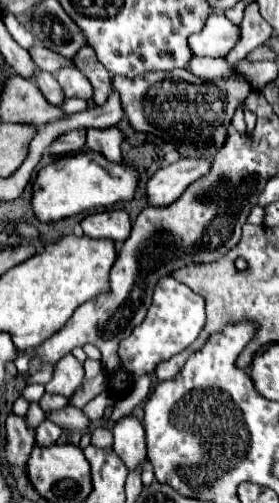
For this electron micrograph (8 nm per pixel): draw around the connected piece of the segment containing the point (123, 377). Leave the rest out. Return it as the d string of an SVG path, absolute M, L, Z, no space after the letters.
M171 276L159 278L145 320L141 322L141 326L133 328L133 334L129 334L129 338L121 340L119 366L113 372L107 372L109 378L107 390L115 392L115 396L127 396L141 376L149 376L151 382L157 382L155 376L157 364L173 358L175 354L191 346L197 340L203 326L205 326L205 300L185 284L173 280Z

